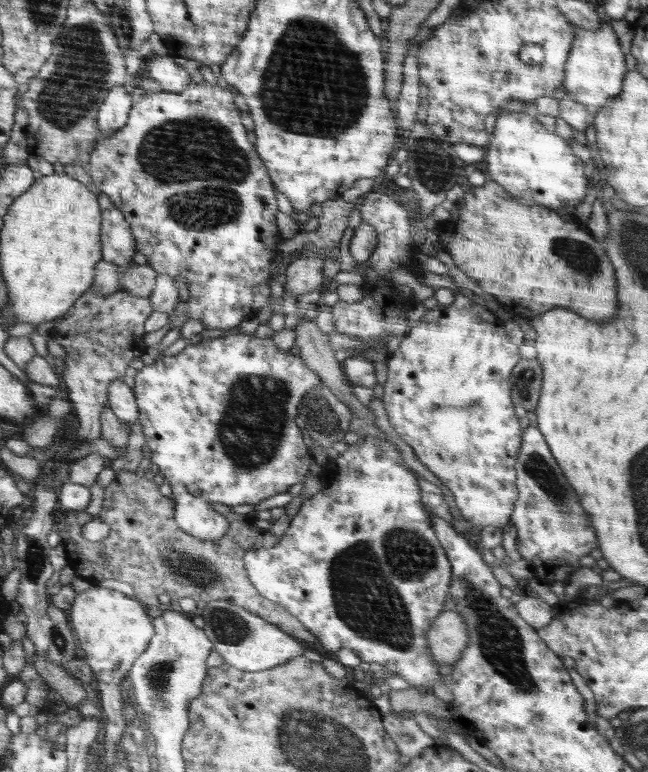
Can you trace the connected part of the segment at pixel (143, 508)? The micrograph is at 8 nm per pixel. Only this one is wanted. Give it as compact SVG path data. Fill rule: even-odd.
M119 471L105 488L102 511L98 516L82 510L68 514L63 511L54 518L54 530L58 534L63 531L70 537L62 545L67 554L67 566L77 572L76 576L95 585L108 578L127 582L133 588L135 598L149 607L152 617L167 610L180 610L177 604L180 598L190 597L196 601L195 611L184 612L190 613L190 618L202 614L210 601L224 599L261 615L266 622L274 623L299 641L312 642L316 648L322 645L285 607L262 595L245 570L246 552L252 548L272 548L280 541L269 526L251 516L238 515L222 504L218 506L218 513L229 522L230 529L220 540L202 540L179 529L174 519L174 499L162 496L159 479L138 477L134 471ZM94 518L106 522L109 527L109 536L100 542L82 537L82 528ZM162 594L170 598L168 604L162 604L158 599Z

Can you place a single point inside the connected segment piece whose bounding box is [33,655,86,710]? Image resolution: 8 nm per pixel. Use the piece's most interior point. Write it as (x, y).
(69, 687)

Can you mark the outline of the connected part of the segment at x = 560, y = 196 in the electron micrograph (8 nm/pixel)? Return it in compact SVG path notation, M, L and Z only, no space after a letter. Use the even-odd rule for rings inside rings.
M501 113L496 115L492 140L485 147L485 169L487 176L506 189L506 192L536 202L538 207L552 211L562 210L566 206L580 205L587 194L588 181L584 175L586 163L574 156L572 147L555 132L548 131L538 119L528 113Z

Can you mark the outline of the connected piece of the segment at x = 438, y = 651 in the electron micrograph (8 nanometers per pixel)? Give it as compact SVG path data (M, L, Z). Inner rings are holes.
M442 611L430 624L426 639L431 657L438 666L453 664L469 645L463 616L456 611Z

